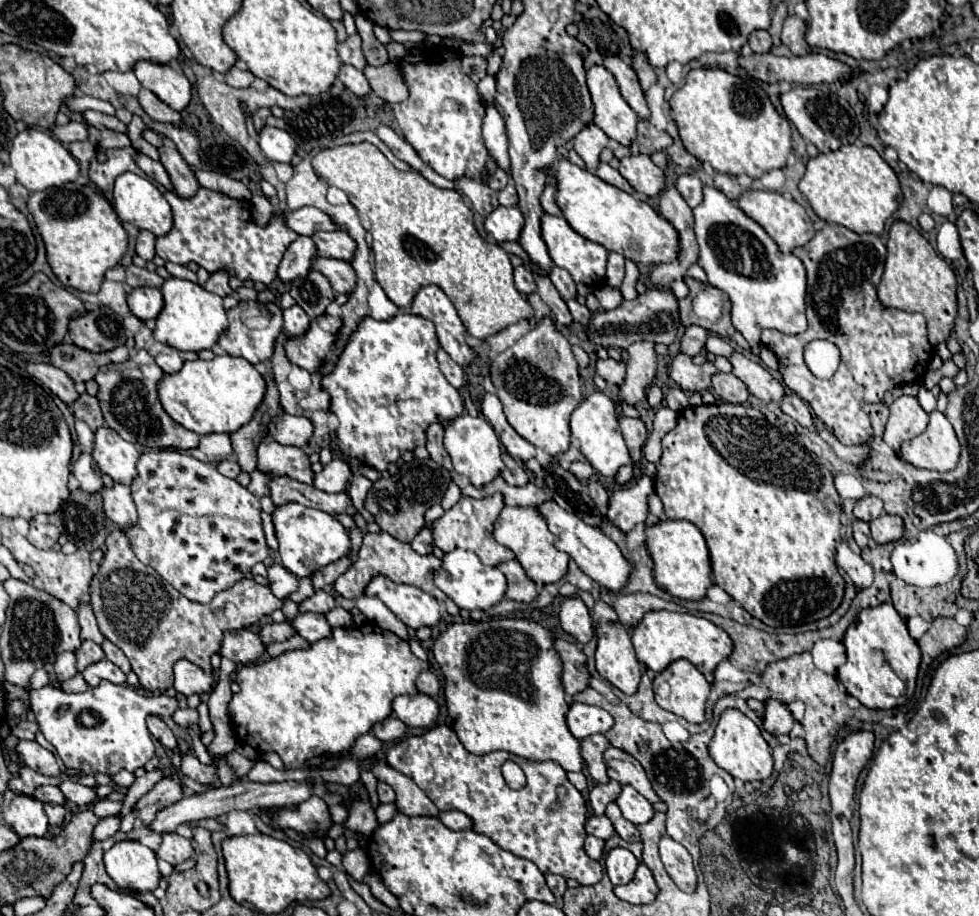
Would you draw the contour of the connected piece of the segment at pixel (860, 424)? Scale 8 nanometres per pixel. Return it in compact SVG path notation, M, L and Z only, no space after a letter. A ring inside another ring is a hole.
M825 225L817 235L803 247L797 247L793 251L807 269L807 319L809 329L801 335L783 335L775 329L765 329L761 333L761 341L765 347L769 347L777 359L779 359L779 373L785 381L785 385L799 395L809 407L811 413L825 423L827 429L835 433L835 437L845 445L855 443L867 443L867 439L873 435L871 423L867 413L863 411L863 403L879 403L885 395L885 391L905 383L905 381L919 381L921 373L927 373L929 357L933 355L933 347L927 341L927 329L925 329L925 317L921 313L907 313L899 309L885 309L877 301L877 283L883 275L885 265L885 243L881 235L873 233L853 233L847 227L841 225ZM813 339L827 339L833 341L841 351L841 365L837 373L829 381L819 381L811 371L807 371L807 365L803 361L803 347Z

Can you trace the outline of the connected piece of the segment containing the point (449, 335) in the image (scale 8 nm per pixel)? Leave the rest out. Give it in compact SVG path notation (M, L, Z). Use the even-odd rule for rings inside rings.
M437 285L421 287L413 297L409 311L433 321L439 345L455 363L469 365L475 359L475 353L465 345L465 327L453 303Z

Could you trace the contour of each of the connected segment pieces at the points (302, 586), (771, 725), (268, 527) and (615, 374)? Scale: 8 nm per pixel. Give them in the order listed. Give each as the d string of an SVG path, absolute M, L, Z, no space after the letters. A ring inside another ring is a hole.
M307 577L307 579L301 579L301 583L299 583L299 589L295 591L295 593L291 593L287 599L291 599L291 601L295 601L295 603L301 603L301 601L305 601L307 597L311 597L315 591L313 591L313 587L311 587L311 579Z
M775 699L765 701L765 713L763 713L763 727L771 735L789 735L795 719L793 715L785 709L783 703Z
M261 511L261 518L263 521L263 529L264 529L267 545L269 546L269 548L273 550L277 550L278 541L274 532L272 517L270 514Z
M597 359L595 371L609 385L623 385L623 377L625 377L625 363L623 361L613 361L613 359L603 361L603 359Z

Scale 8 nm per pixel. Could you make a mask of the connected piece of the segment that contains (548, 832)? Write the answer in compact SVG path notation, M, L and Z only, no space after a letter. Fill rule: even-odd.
M447 725L401 739L387 749L385 759L389 767L413 779L439 811L457 809L467 813L477 833L491 837L501 849L533 861L541 873L555 873L575 879L581 885L595 885L601 879L599 861L589 859L583 851L583 839L587 835L583 827L587 819L585 799L557 763L529 763L507 751L473 755ZM507 759L515 761L527 777L527 785L521 791L509 789L501 775L501 765Z

